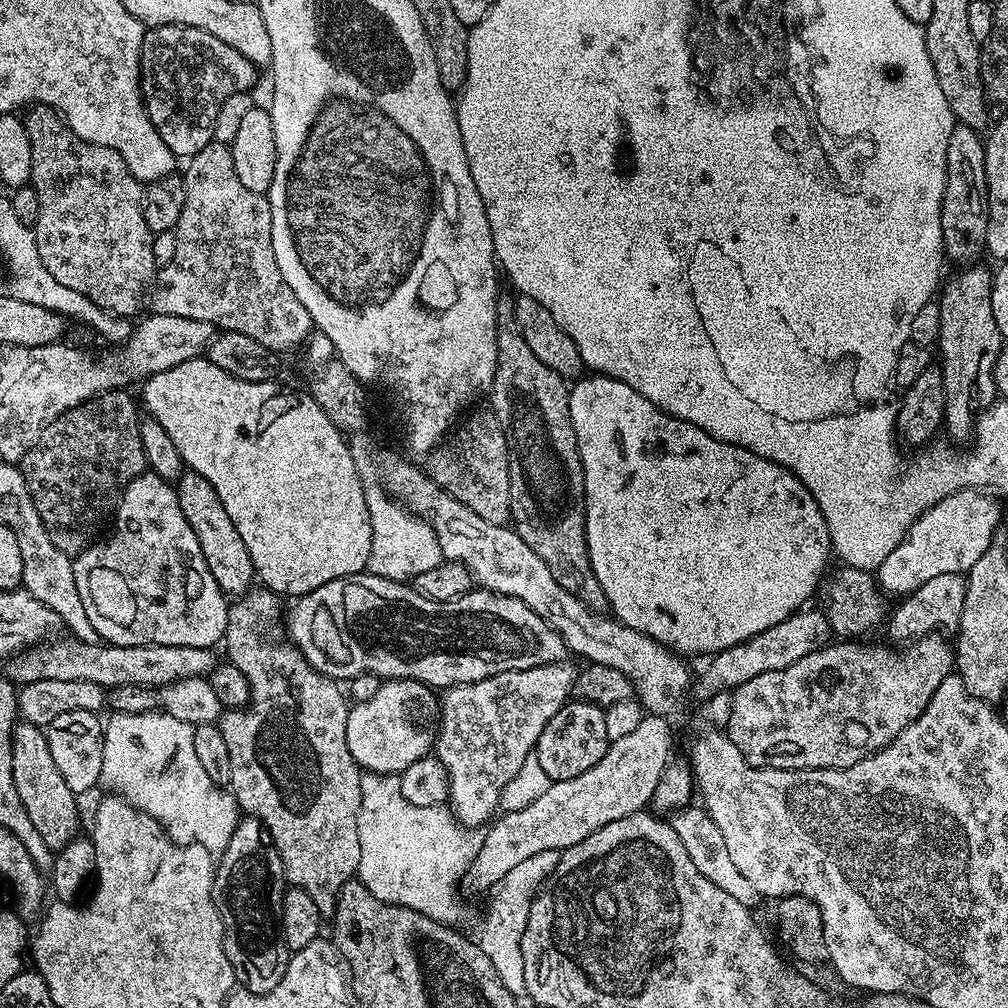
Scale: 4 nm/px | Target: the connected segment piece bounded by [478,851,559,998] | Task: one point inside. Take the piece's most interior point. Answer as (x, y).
(507, 917)

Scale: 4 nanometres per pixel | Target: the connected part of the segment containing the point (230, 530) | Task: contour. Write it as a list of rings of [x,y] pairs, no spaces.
[[[191,470],[182,471],[174,487],[178,506],[182,506],[182,514],[186,522],[190,522],[190,530],[194,530],[194,538],[198,538],[202,558],[206,558],[206,566],[210,566],[210,574],[214,574],[214,582],[218,582],[218,586],[229,598],[243,596],[254,584],[252,559],[250,550],[246,550],[246,542],[242,542],[242,534],[238,534],[234,522],[230,522],[230,514],[226,514],[226,506],[222,506],[222,498],[214,494],[214,486],[210,486],[206,478]]]

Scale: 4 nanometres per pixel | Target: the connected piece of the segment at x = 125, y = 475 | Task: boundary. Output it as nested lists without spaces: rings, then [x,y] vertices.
[[[124,390],[104,392],[101,396],[96,396],[92,400],[85,402],[85,404],[80,404],[77,408],[72,408],[69,412],[64,412],[57,420],[49,422],[48,425],[45,426],[42,430],[42,434],[34,442],[34,446],[24,455],[22,461],[24,481],[30,490],[30,498],[38,510],[38,518],[42,518],[42,522],[50,534],[50,542],[54,542],[54,546],[58,546],[58,550],[62,550],[67,556],[73,558],[79,556],[85,548],[89,547],[89,545],[101,535],[100,527],[102,527],[104,523],[105,527],[105,525],[115,517],[116,508],[120,505],[120,496],[123,494],[126,485],[136,476],[141,476],[148,468],[148,463],[144,457],[142,438],[140,437],[140,421],[142,416],[141,413],[136,413],[136,404],[127,396],[128,394],[129,393]]]

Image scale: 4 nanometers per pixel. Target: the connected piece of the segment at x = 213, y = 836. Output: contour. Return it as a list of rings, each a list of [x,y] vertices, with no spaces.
[[[163,710],[140,714],[113,711],[111,715],[104,724],[100,784],[108,787],[109,793],[124,797],[135,808],[153,816],[177,844],[197,843],[207,852],[223,852],[234,834],[236,823],[242,818],[242,809],[231,791],[217,786],[210,774],[206,774],[202,762],[198,762],[198,753],[194,750],[193,725]]]

